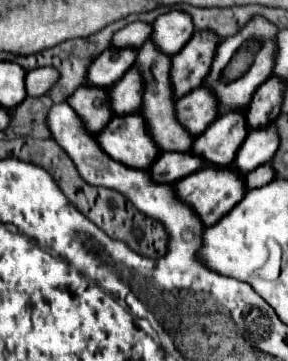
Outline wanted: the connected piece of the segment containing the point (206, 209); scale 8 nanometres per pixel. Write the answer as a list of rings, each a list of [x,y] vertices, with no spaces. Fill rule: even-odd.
[[[205,165],[205,169],[199,169],[197,173],[183,177],[181,181],[175,181],[173,191],[177,193],[177,197],[181,197],[181,201],[185,201],[201,217],[201,223],[209,227],[209,225],[215,225],[225,213],[229,213],[229,209],[233,209],[237,201],[243,199],[245,185],[243,185],[243,175],[235,173],[231,167],[221,169],[221,167]]]

